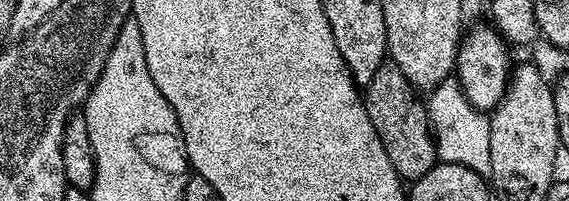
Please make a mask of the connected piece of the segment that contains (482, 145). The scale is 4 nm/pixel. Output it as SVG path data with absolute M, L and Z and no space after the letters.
M455 78L444 79L435 85L433 91L428 92L427 106L429 108L429 126L433 128L433 144L437 147L437 157L442 163L467 165L467 169L475 169L475 173L488 176L491 169L491 125L489 115L479 110L463 93L461 83Z

